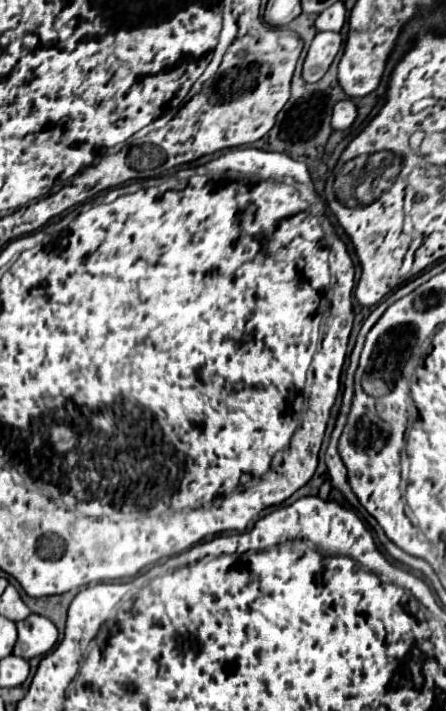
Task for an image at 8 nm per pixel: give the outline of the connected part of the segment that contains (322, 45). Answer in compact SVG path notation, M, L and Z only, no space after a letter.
M334 31L316 33L302 67L302 77L306 83L316 83L328 71L330 63L334 61L340 49L340 43L342 43L340 33L334 33Z

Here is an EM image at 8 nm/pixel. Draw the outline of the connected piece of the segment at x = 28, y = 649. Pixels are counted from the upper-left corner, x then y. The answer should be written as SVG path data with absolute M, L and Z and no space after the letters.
M32 613L28 615L28 619L18 621L16 627L18 627L18 641L14 647L14 655L22 659L46 655L58 641L56 625L42 615Z

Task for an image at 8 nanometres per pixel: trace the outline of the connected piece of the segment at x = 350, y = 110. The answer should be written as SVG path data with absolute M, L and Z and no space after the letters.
M350 99L340 101L338 105L334 105L332 111L332 129L348 129L356 119L356 105Z

